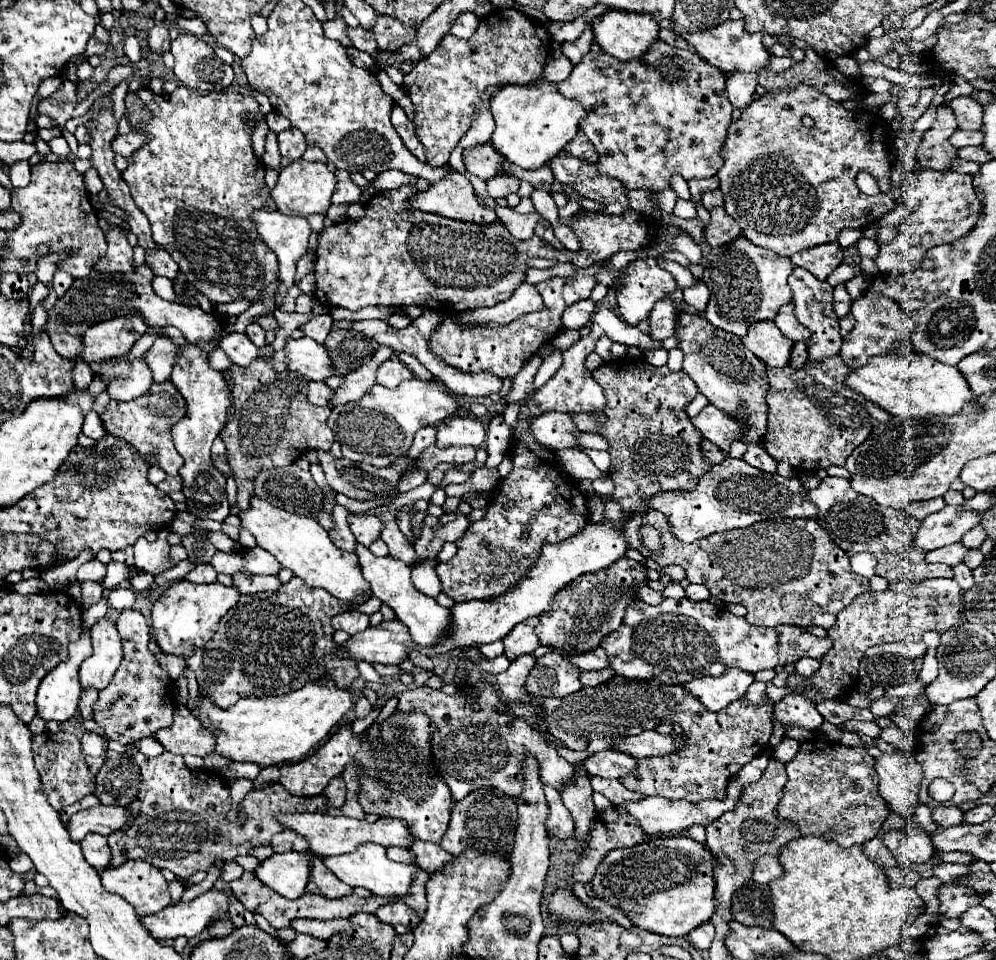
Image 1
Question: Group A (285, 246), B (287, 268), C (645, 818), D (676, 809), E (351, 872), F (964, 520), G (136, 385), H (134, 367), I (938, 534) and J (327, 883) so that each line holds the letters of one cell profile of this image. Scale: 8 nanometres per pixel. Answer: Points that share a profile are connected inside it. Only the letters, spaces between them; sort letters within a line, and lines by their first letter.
A B
C D
E
F I
G H
J

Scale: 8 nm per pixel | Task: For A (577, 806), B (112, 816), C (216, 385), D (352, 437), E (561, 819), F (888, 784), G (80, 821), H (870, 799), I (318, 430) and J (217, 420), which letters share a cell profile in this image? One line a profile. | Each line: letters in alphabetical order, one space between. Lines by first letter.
A
B G
C J
D
E
F
H
I

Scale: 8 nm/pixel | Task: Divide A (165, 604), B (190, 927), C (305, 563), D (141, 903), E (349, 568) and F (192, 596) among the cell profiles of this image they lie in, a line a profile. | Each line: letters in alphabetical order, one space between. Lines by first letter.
A F
B
C E
D

